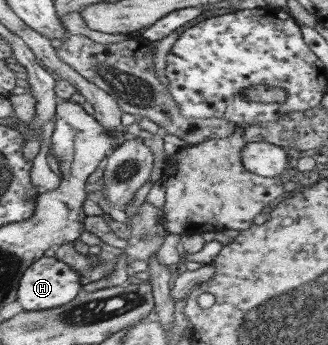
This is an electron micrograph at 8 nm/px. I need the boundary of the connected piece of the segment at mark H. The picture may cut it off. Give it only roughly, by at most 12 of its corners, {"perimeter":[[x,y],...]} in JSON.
{"perimeter":[[42,255],[22,272],[16,304],[26,312],[72,301],[83,280]]}

